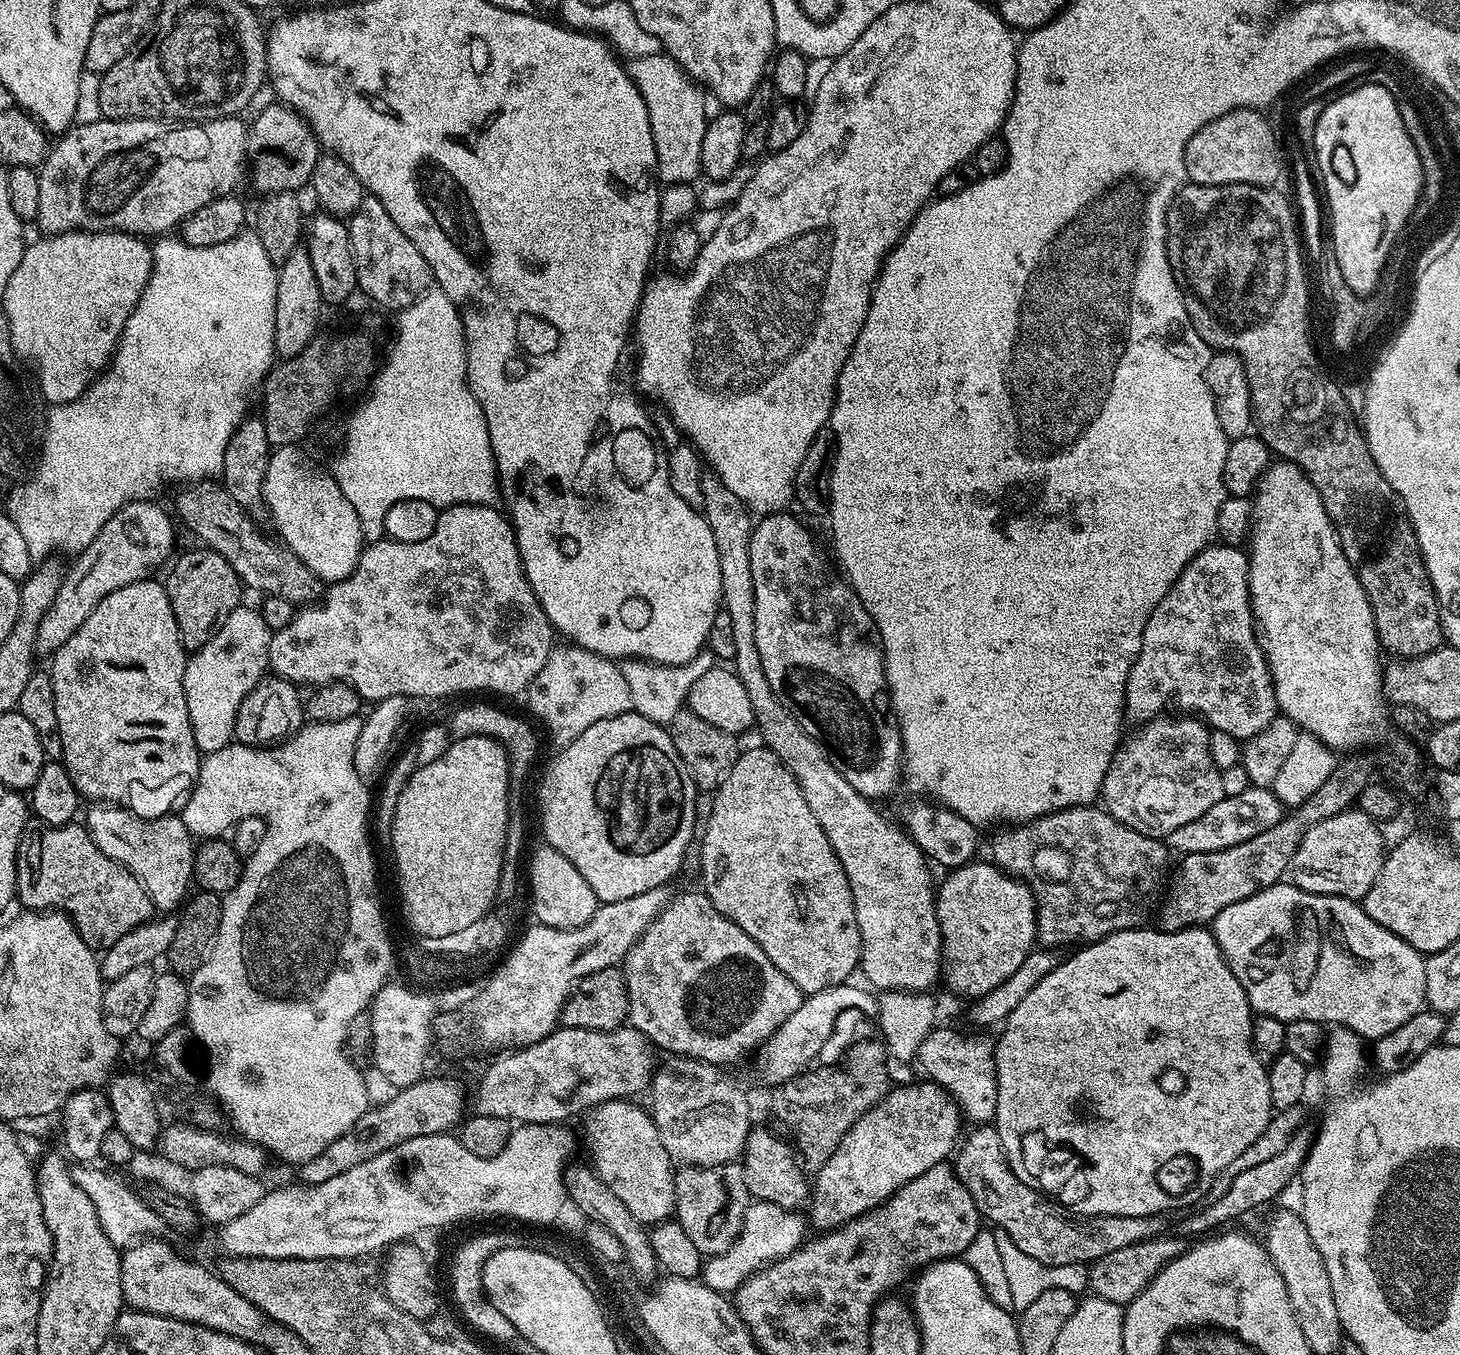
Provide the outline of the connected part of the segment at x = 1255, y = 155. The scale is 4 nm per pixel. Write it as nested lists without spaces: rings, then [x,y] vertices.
[[[1235,108],[1204,124],[1190,138],[1184,148],[1188,180],[1193,184],[1229,184],[1231,180],[1268,180],[1274,182],[1282,175],[1280,169],[1280,148],[1272,133],[1271,123],[1255,108]]]

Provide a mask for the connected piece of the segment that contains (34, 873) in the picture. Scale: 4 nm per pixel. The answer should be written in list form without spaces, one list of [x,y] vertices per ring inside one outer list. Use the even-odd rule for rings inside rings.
[[[73,822],[60,828],[37,827],[37,832],[29,831],[20,839],[20,849],[16,855],[16,900],[24,903],[28,910],[59,910],[70,917],[72,925],[78,930],[82,942],[94,950],[114,946],[122,934],[130,934],[138,926],[153,919],[154,909],[146,890],[134,878],[128,868],[106,858],[102,850],[92,841],[83,823]]]

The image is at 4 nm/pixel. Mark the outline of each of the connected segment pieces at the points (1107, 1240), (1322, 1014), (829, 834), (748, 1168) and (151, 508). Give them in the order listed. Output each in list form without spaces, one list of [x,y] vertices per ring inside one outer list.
[[[976,1126],[972,1129],[969,1136],[967,1133],[963,1137],[955,1153],[956,1177],[970,1190],[981,1217],[987,1223],[989,1220],[989,1225],[1006,1230],[1022,1254],[1046,1266],[1087,1265],[1106,1254],[1114,1254],[1114,1250],[1122,1250],[1122,1246],[1134,1246],[1134,1242],[1149,1240],[1165,1231],[1163,1215],[1081,1216],[1065,1208],[1040,1189],[1026,1186],[1026,1182],[1019,1180],[1004,1157],[1002,1138],[998,1138],[996,1127]]]
[[[1281,882],[1254,894],[1250,898],[1242,898],[1242,902],[1234,902],[1234,906],[1226,906],[1212,921],[1210,921],[1210,931],[1218,942],[1222,950],[1225,962],[1230,966],[1234,978],[1246,990],[1248,1005],[1253,1013],[1278,1018],[1285,1022],[1290,1020],[1309,1020],[1321,1026],[1341,1026],[1354,1030],[1361,1038],[1368,1042],[1374,1042],[1386,1034],[1390,1034],[1402,1026],[1402,1022],[1410,1022],[1414,1014],[1418,1014],[1425,1007],[1426,1001],[1426,966],[1425,957],[1410,942],[1398,938],[1386,926],[1378,926],[1374,918],[1366,914],[1366,910],[1357,901],[1347,900],[1345,896],[1323,896],[1317,892],[1307,892],[1291,882]]]
[[[706,474],[702,478],[702,486],[704,487],[704,506],[702,511],[705,518],[708,519],[708,525],[714,534],[714,542],[718,546],[718,566],[722,574],[722,586],[720,587],[722,610],[726,614],[730,614],[730,626],[734,630],[734,658],[730,664],[737,678],[742,682],[742,686],[746,686],[746,694],[750,698],[750,706],[754,706],[755,727],[757,729],[760,728],[760,736],[764,739],[761,740],[763,747],[769,748],[771,752],[783,762],[786,770],[790,770],[790,774],[794,774],[794,778],[798,782],[802,794],[806,794],[806,802],[810,805],[810,810],[814,810],[814,818],[818,818],[818,826],[822,826],[822,830],[826,830],[826,838],[830,838],[830,846],[834,846],[834,854],[838,854],[838,862],[850,882],[850,894],[854,898],[854,912],[858,918],[858,930],[860,931],[859,971],[861,973],[864,971],[865,978],[869,980],[867,983],[871,985],[873,989],[879,990],[880,992],[928,992],[935,986],[936,979],[939,981],[942,976],[942,937],[940,934],[938,914],[936,913],[934,880],[932,884],[932,876],[928,873],[928,867],[930,867],[929,861],[926,859],[924,853],[920,851],[919,846],[914,843],[912,837],[908,835],[907,831],[901,830],[899,827],[896,829],[895,826],[876,809],[879,807],[877,807],[873,801],[862,794],[858,794],[858,790],[854,790],[854,786],[850,786],[850,782],[846,782],[846,778],[842,778],[842,774],[836,769],[834,762],[830,762],[827,750],[814,738],[810,738],[810,734],[806,734],[806,730],[802,730],[802,726],[798,726],[798,718],[794,718],[794,714],[790,714],[790,710],[786,710],[786,706],[782,706],[778,694],[774,694],[774,690],[770,690],[770,682],[766,682],[766,670],[762,670],[762,654],[758,654],[758,642],[754,642],[754,574],[750,574],[750,538],[752,537],[754,527],[753,513],[744,505],[742,498],[738,498],[738,494],[734,494],[734,490],[730,490],[729,487],[725,486],[715,474]]]
[[[753,1127],[748,1133],[748,1141],[744,1143],[742,1167],[748,1195],[752,1200],[764,1200],[776,1208],[796,1210],[800,1203],[807,1201],[810,1196],[809,1181],[804,1181],[806,1175],[793,1145],[787,1139],[775,1136],[768,1128]]]
[[[134,500],[125,508],[119,508],[106,526],[98,530],[94,542],[73,559],[76,561],[72,569],[63,573],[52,608],[46,618],[42,618],[36,639],[36,651],[41,657],[48,658],[56,653],[66,638],[90,618],[90,610],[94,610],[106,594],[114,594],[114,590],[122,590],[122,586],[130,586],[130,582],[147,580],[169,563],[176,544],[176,528],[170,512],[169,516],[166,509],[159,508],[152,500]]]

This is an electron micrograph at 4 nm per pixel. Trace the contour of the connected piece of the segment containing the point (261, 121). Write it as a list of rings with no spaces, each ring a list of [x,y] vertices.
[[[268,102],[266,110],[262,110],[251,121],[248,128],[248,150],[252,157],[250,160],[250,176],[252,172],[252,184],[260,191],[260,194],[270,192],[294,192],[299,193],[300,187],[307,185],[314,174],[314,166],[322,154],[320,142],[312,132],[312,127],[299,116],[295,109],[289,108],[283,102]]]

